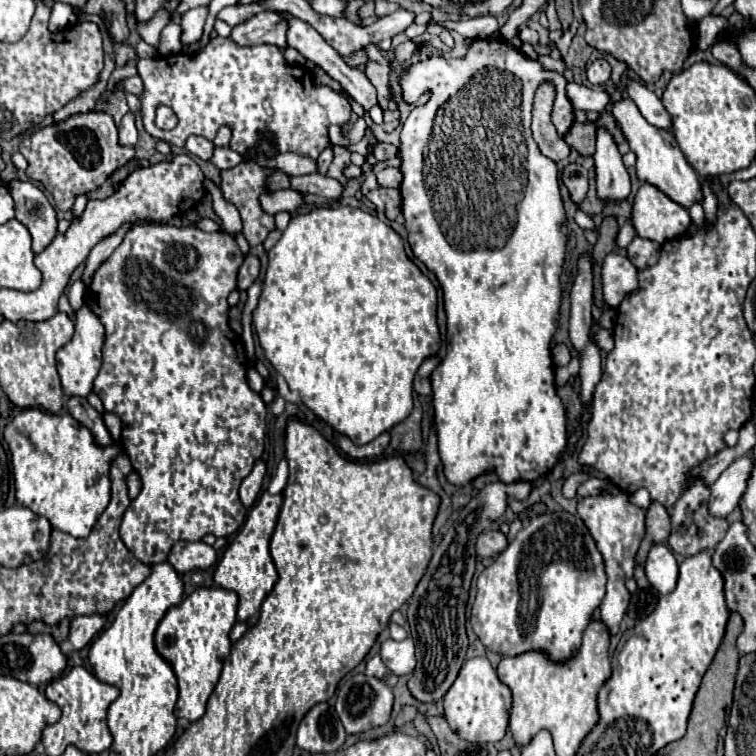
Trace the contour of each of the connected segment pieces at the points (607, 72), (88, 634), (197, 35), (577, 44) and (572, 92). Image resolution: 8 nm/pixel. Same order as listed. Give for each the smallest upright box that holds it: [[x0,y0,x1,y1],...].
[[587,60,611,86],[69,616,105,650],[179,6,209,44],[563,21,594,71],[569,82,611,112]]

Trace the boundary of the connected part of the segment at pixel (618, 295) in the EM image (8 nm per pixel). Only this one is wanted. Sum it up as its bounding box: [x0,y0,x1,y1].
[601,254,637,308]

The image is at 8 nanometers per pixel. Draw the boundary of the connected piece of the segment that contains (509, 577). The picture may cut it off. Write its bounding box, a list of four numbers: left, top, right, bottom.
[471,512,607,664]

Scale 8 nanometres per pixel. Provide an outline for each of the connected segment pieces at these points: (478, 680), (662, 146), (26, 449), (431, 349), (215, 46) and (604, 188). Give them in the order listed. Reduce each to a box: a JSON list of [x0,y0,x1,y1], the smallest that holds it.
[[445,656,511,742],[613,100,703,210],[3,408,117,538],[253,206,439,444],[137,36,351,158],[595,126,631,200]]

